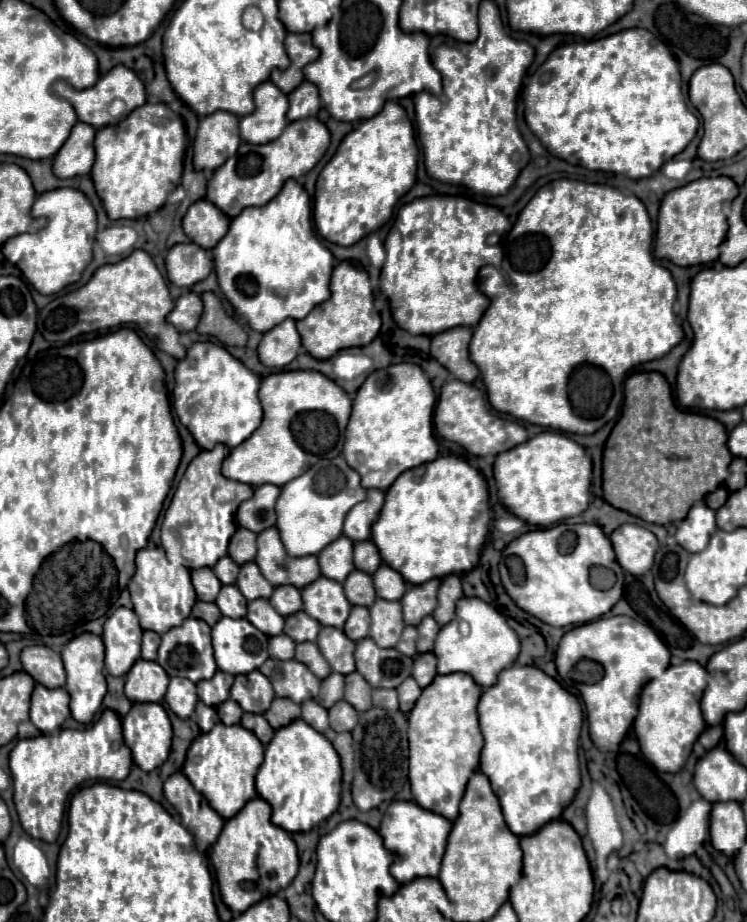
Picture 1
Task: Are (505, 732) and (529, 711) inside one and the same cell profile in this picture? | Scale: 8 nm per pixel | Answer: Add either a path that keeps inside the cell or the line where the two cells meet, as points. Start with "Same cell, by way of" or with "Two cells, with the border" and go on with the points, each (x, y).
Same cell, by way of (515, 717)

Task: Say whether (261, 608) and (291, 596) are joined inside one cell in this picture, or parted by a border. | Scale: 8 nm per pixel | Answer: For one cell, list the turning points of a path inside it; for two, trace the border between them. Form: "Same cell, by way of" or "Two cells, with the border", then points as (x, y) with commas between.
Two cells, with the border (269, 600), (271, 602), (271, 605), (285, 618)

